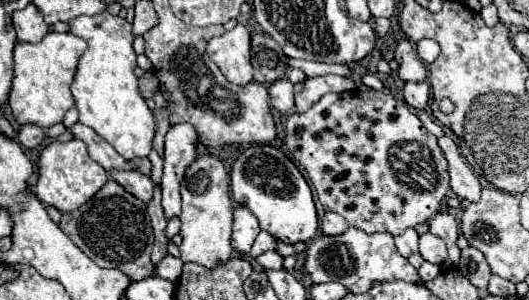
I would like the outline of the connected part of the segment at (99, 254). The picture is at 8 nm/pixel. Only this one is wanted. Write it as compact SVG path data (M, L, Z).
M108 179L106 185L80 209L72 213L62 213L58 227L98 267L120 269L128 275L130 283L142 281L154 275L154 265L150 261L154 233L150 225L150 215L146 211L146 203L136 199L132 193L120 187L114 179Z

